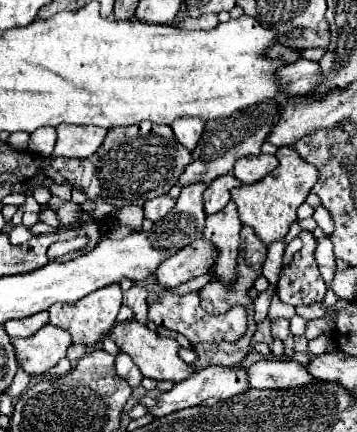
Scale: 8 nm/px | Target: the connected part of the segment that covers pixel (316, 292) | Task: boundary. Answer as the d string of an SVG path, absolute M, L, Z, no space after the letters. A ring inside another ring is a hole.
M303 230L303 248L281 270L277 280L277 296L291 306L307 306L321 302L325 296L325 282L315 260L315 238Z

